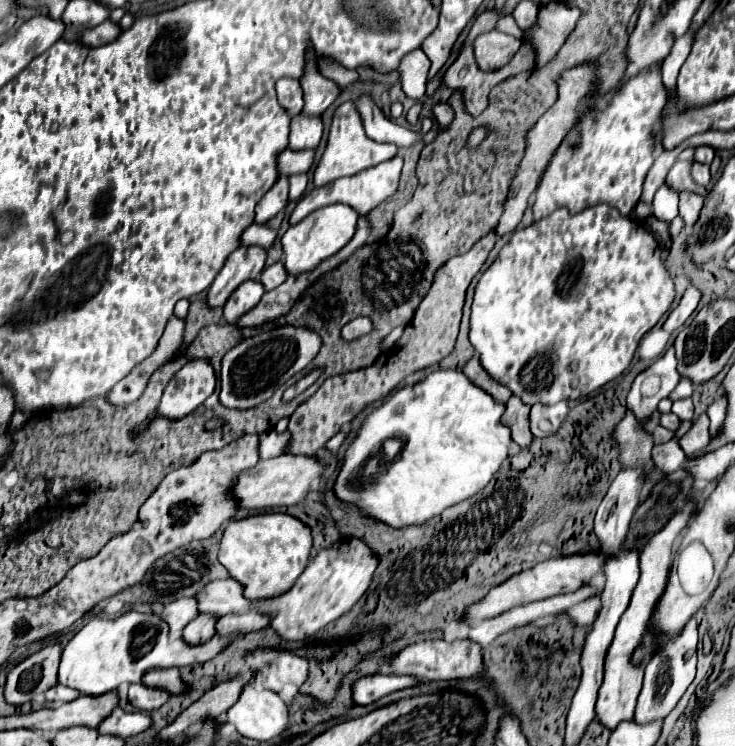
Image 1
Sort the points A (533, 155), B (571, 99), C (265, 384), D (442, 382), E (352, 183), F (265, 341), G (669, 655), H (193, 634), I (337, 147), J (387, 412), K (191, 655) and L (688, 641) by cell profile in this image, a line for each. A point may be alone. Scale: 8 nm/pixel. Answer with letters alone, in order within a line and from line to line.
A B
C F
D J
E
G L
H
I
K

